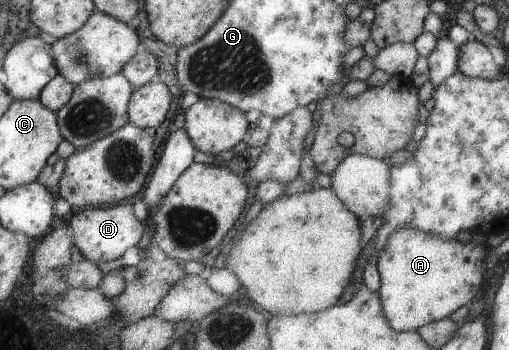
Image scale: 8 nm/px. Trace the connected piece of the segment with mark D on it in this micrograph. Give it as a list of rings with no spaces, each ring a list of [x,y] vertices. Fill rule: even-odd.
[[[117,204],[114,207],[86,208],[70,221],[73,228],[74,243],[86,259],[98,263],[122,257],[130,247],[140,243],[144,235],[144,222],[138,219],[133,206]]]

